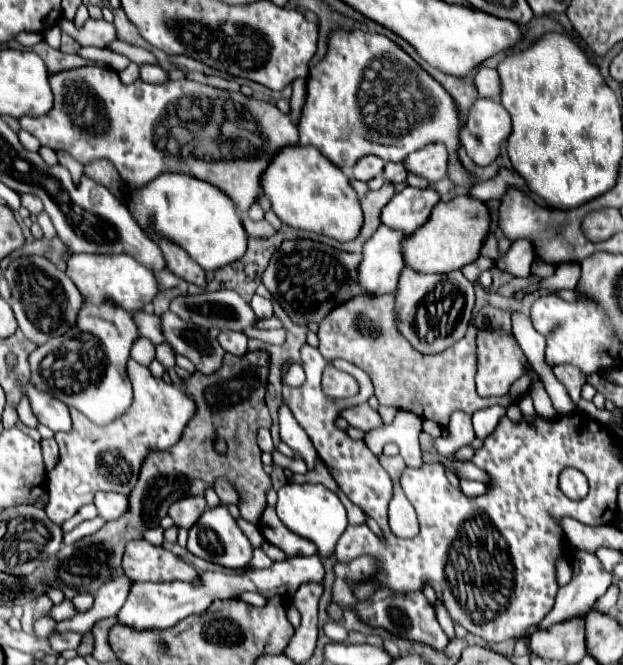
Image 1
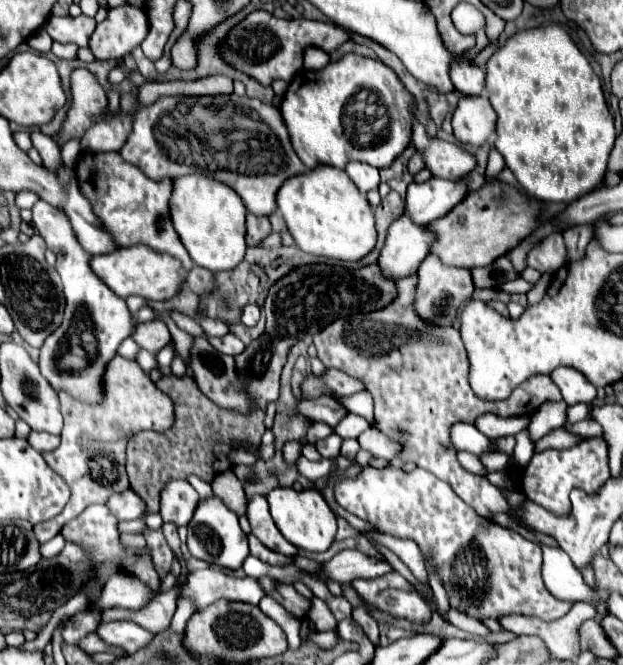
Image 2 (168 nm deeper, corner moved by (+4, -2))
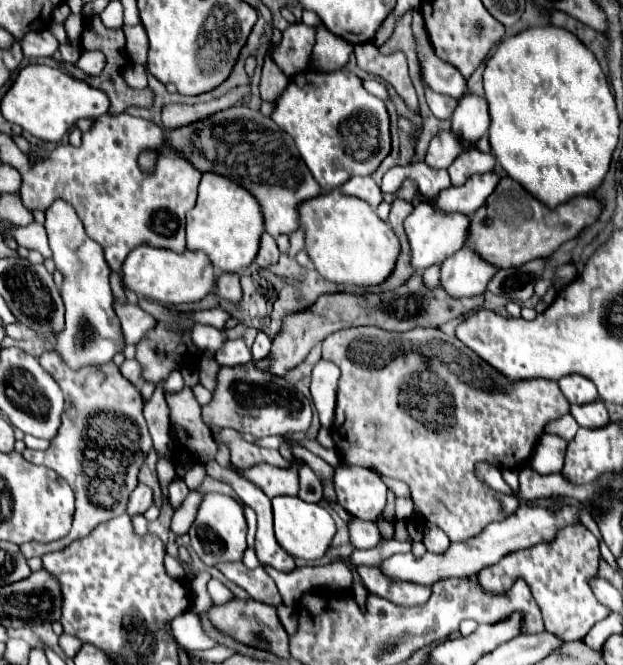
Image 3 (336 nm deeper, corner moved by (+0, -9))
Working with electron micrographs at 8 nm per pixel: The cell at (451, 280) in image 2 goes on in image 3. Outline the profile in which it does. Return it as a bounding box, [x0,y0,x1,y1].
[440,249,496,297]

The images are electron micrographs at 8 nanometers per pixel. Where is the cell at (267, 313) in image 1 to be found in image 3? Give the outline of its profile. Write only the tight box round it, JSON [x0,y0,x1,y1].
[252,331,270,359]

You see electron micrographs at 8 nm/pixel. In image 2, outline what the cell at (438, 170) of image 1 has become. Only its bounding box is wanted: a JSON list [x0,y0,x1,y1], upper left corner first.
[412,118,476,180]

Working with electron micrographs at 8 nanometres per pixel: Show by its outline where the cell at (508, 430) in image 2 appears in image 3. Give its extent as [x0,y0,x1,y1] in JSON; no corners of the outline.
[544,413,578,441]

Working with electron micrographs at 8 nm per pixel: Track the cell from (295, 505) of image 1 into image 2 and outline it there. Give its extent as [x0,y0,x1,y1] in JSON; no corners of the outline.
[266,488,336,552]

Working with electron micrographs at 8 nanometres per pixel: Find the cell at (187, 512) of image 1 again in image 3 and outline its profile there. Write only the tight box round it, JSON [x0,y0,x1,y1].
[166,479,190,509]

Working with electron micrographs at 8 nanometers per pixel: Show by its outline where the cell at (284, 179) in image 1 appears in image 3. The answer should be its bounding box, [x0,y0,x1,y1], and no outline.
[298,189,400,285]

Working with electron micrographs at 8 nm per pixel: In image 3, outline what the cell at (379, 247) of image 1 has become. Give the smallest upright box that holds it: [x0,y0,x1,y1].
[404,203,470,273]

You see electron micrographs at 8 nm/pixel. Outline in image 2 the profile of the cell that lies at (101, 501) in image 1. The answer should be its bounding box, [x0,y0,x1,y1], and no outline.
[108,490,146,520]

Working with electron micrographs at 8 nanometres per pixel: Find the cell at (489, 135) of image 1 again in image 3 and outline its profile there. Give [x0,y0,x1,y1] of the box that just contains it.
[452,95,490,143]

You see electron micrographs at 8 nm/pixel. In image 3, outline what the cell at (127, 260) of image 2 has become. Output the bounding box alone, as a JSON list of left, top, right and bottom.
[122,247,216,305]

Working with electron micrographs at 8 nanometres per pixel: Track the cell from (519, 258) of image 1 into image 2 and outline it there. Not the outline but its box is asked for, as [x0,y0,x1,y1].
[528,234,566,274]

